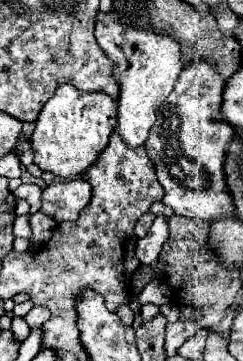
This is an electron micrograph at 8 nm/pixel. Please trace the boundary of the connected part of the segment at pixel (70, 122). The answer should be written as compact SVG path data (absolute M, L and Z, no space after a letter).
M71 84L57 88L55 96L43 106L31 134L31 146L35 150L35 164L41 170L49 170L55 176L71 178L83 174L107 146L111 128L115 126L119 100L105 92L79 92Z

